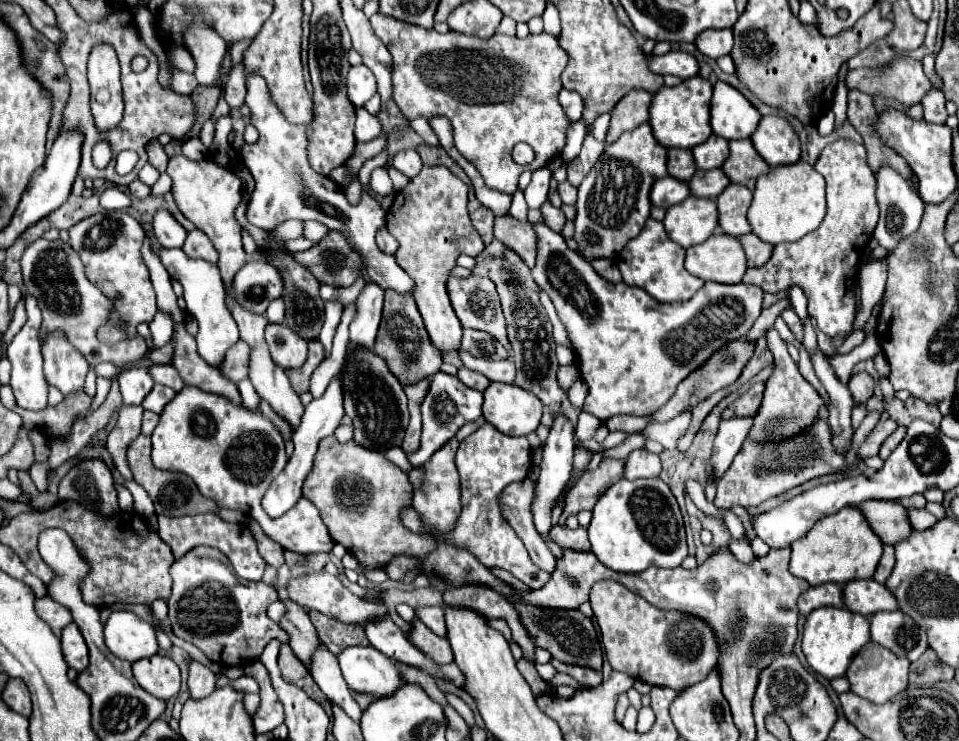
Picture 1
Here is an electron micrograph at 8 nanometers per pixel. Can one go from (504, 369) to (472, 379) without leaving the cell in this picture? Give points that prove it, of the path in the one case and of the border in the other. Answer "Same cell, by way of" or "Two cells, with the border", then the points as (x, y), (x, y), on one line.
Two cells, with the border (464, 367), (483, 374), (491, 382)

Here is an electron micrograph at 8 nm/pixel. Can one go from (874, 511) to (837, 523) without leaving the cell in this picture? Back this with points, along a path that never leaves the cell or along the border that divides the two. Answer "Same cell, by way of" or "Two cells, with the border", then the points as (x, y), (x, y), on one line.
Two cells, with the border (858, 507), (864, 513), (872, 530), (874, 530), (885, 545)

